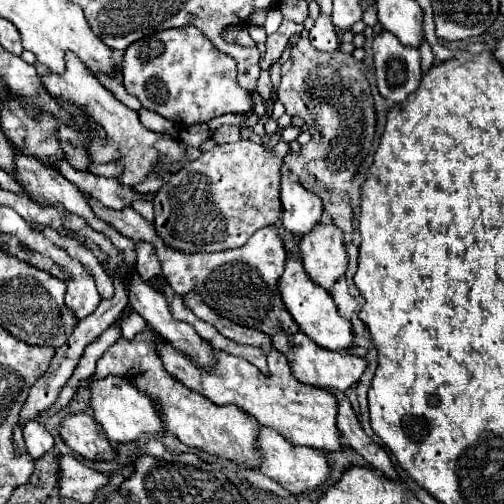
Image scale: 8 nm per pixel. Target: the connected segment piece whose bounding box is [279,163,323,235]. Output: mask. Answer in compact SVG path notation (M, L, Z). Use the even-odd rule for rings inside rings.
M281 165L281 207L283 207L283 227L297 235L305 235L313 225L319 223L323 205L321 199L307 191L299 181L287 175L287 165Z

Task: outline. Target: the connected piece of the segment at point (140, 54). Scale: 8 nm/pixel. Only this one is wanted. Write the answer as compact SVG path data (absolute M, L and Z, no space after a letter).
M197 27L165 29L131 43L121 61L123 85L141 105L179 125L209 123L227 113L245 113L253 107L251 93L237 83L237 63L221 53Z

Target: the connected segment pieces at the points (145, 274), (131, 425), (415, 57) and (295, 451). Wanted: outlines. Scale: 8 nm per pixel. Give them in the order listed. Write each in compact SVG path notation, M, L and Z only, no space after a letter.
M137 245L135 253L137 253L137 259L135 259L133 269L137 271L137 275L143 281L153 281L155 277L161 275L161 265L159 265L157 255L153 253L151 245Z
M107 375L105 379L89 381L87 387L91 391L89 407L93 409L93 419L103 429L103 433L107 435L109 441L131 443L131 441L135 441L143 433L151 433L151 435L165 433L163 421L159 419L157 407L153 405L153 401L145 393L135 389L125 377Z
M381 31L373 39L375 77L379 93L391 103L403 103L419 87L419 51L405 49L391 33Z
M259 427L259 435L255 441L257 451L261 453L261 465L259 471L271 479L275 479L285 491L297 495L307 493L307 489L319 489L329 479L329 463L321 451L315 451L311 447L297 447L285 441L275 429Z

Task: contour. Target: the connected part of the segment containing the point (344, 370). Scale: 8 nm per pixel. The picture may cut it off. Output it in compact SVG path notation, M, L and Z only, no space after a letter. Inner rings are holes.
M301 331L293 335L293 349L287 345L287 335L285 333L277 333L273 337L273 347L277 351L285 353L285 357L291 363L293 375L301 383L313 385L313 387L323 387L323 389L333 387L333 389L339 389L339 391L347 391L351 385L355 385L359 381L359 377L363 375L363 371L367 367L367 361L363 357L355 357L355 355L349 355L345 351L329 351L329 349L323 349L323 347L319 347L313 339L309 339Z

